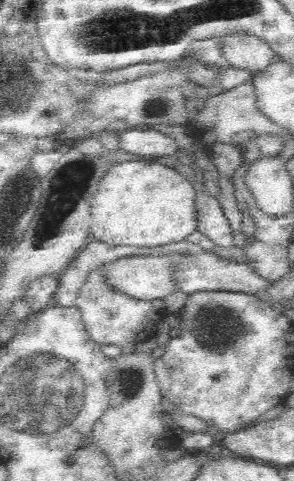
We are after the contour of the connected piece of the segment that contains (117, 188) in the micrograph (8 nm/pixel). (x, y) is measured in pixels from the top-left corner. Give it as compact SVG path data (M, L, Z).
M129 160L114 163L105 176L99 180L97 190L91 194L90 239L106 242L113 246L163 246L171 242L181 242L198 230L195 216L196 189L175 167L157 164L155 160Z

